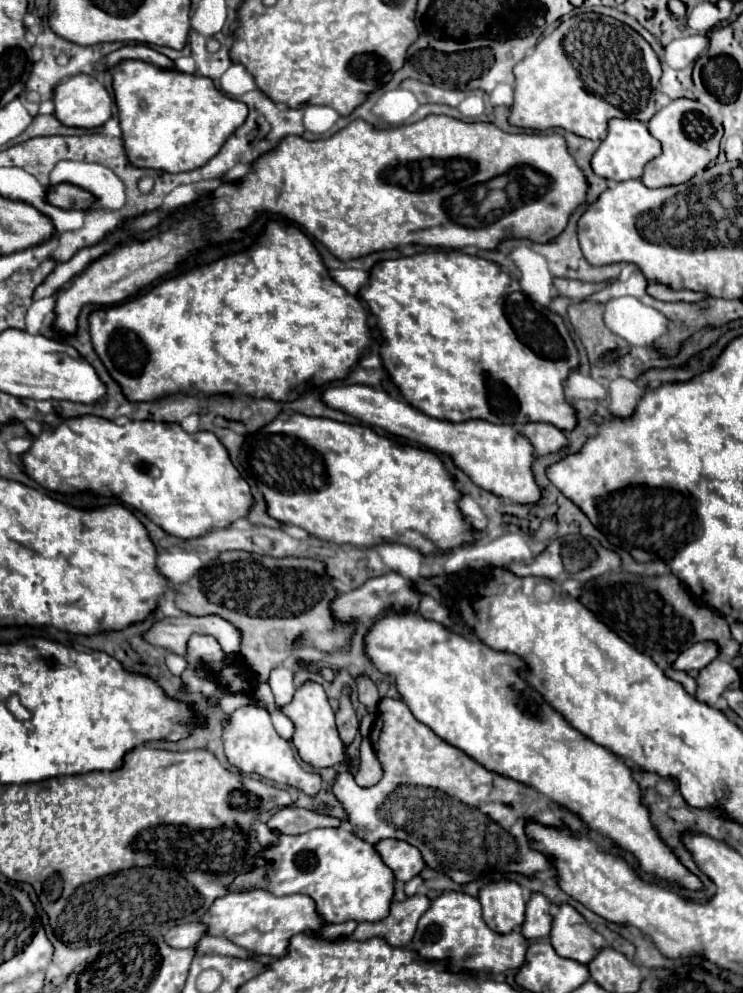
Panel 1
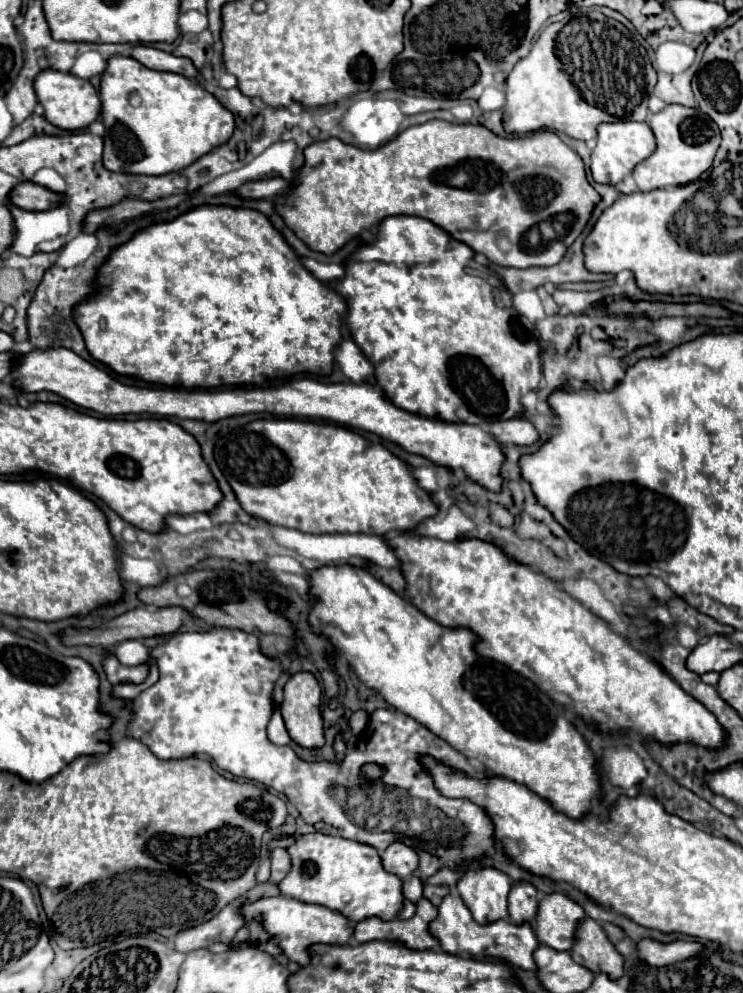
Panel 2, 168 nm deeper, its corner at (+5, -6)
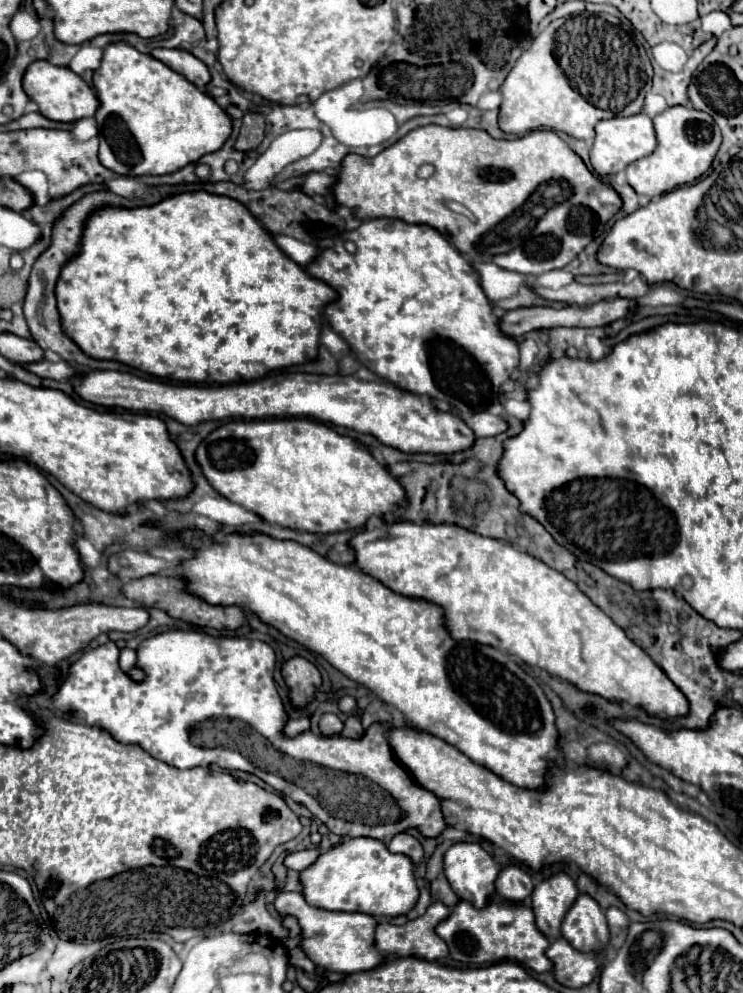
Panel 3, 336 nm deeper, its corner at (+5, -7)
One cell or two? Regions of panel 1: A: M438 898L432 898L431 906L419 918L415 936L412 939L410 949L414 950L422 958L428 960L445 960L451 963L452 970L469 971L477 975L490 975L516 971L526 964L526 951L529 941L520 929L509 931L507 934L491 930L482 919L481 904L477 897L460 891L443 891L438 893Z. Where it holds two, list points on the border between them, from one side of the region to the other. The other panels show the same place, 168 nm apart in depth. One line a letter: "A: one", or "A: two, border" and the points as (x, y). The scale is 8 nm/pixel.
A: one

